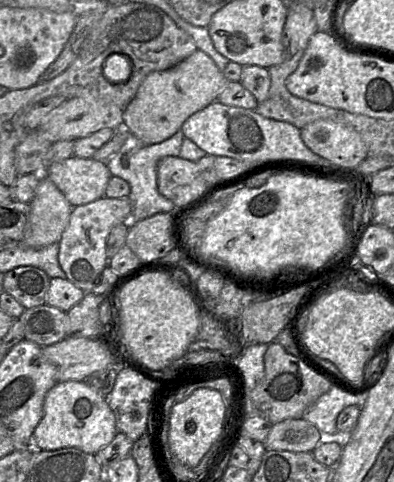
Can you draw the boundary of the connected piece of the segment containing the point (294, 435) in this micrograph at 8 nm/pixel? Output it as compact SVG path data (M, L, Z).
M303 418L286 419L272 425L263 444L266 450L312 452L324 435Z

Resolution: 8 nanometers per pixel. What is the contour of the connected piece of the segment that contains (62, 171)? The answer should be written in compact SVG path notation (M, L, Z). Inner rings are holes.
M75 155L50 164L41 174L58 187L73 207L104 197L112 177L105 161Z

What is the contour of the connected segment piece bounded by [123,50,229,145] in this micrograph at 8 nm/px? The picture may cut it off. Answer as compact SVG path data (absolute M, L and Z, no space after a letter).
M196 50L176 66L163 71L154 71L143 80L135 97L124 109L123 127L136 136L143 144L160 143L179 131L183 123L194 113L218 100L219 94L229 81L219 70L211 57L201 50Z

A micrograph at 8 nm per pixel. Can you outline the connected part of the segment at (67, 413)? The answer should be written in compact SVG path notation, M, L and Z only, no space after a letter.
M84 381L57 382L46 394L43 417L32 434L32 447L45 451L77 448L95 455L118 433L106 397Z

